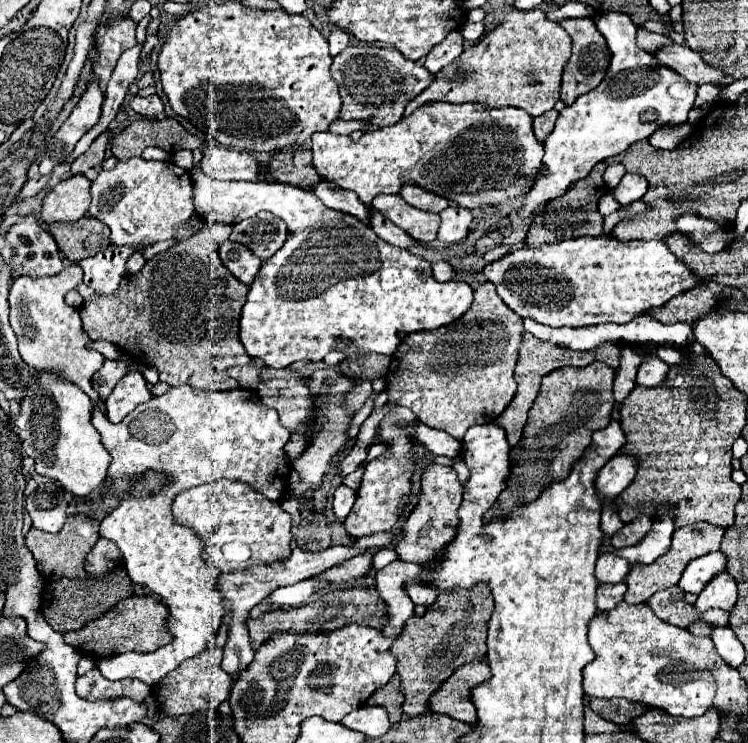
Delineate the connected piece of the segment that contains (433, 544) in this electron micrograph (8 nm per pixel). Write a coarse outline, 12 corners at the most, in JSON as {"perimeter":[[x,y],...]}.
{"perimeter":[[432,465],[396,545],[402,561],[432,563],[452,541],[462,485]]}

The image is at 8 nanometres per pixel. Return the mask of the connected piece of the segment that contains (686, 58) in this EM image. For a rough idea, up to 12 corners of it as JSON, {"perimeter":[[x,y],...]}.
{"perimeter":[[686,43],[664,45],[652,55],[690,83],[724,79]]}

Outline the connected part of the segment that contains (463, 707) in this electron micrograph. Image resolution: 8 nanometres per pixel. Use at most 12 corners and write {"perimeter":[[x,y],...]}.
{"perimeter":[[484,661],[460,667],[430,697],[432,711],[476,725],[470,689],[492,673]]}

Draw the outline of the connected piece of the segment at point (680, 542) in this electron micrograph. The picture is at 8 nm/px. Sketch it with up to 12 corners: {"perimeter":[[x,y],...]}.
{"perimeter":[[724,529],[674,531],[666,555],[626,577],[628,605],[678,585],[688,561],[718,551]]}

